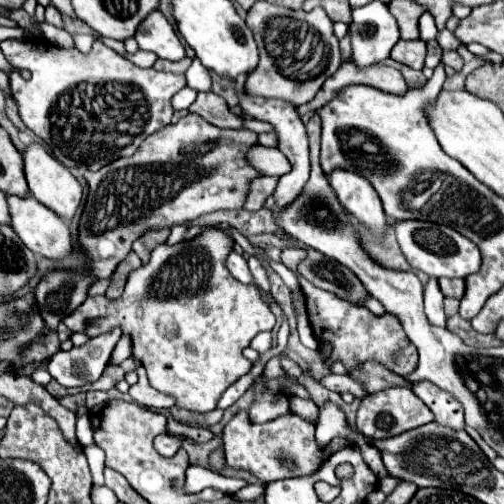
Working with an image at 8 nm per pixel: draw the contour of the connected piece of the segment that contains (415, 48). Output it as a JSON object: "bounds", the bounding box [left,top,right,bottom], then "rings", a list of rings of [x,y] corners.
{"bounds":[391,39,427,69],"rings":[[[399,39],[391,51],[391,59],[411,67],[411,69],[423,69],[423,61],[427,55],[427,43],[425,41],[405,41]]]}

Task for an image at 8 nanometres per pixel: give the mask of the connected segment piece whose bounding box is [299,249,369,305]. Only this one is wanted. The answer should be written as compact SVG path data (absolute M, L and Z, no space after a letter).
M315 249L307 251L307 259L299 263L299 273L315 287L335 293L353 305L361 305L363 297L369 297L369 293L363 289L363 283L351 273L351 269L331 261L329 257L323 257L323 253Z

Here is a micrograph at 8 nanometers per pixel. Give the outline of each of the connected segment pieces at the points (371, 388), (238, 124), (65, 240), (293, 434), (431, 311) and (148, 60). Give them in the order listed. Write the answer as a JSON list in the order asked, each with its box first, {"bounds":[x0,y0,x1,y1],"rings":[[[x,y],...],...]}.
[{"bounds":[349,361,413,393],"rings":[[[369,361],[369,363],[361,365],[359,369],[351,371],[349,375],[351,375],[353,379],[361,381],[369,393],[377,393],[377,391],[383,391],[383,389],[387,389],[387,387],[399,387],[399,385],[409,387],[409,389],[413,387],[411,381],[407,381],[407,379],[401,377],[401,375],[391,373],[389,369],[385,369],[383,365],[375,363],[375,361]]]},{"bounds":[189,93,245,129],"rings":[[[199,93],[197,99],[191,103],[189,113],[197,113],[211,121],[217,127],[229,127],[229,129],[243,129],[245,117],[231,113],[225,99],[215,93]]]},{"bounds":[9,197,73,261],"rings":[[[9,197],[9,213],[11,213],[11,227],[19,235],[19,239],[39,257],[61,261],[63,257],[69,257],[73,253],[73,241],[69,225],[59,219],[51,209],[41,205],[35,197]]]},{"bounds":[223,411,323,483],"rings":[[[239,411],[223,429],[223,447],[225,447],[225,463],[233,469],[245,469],[251,471],[259,481],[271,483],[277,479],[287,479],[287,477],[301,477],[315,473],[323,461],[321,447],[315,443],[315,427],[309,421],[303,421],[299,415],[289,413],[281,419],[273,419],[269,423],[257,425],[249,421],[249,415],[245,411]]]},{"bounds":[425,277,445,327],"rings":[[[431,277],[425,287],[425,315],[431,325],[445,327],[445,313],[443,313],[443,293],[437,285],[437,279]]]},{"bounds":[125,51,157,67],"rings":[[[137,51],[135,55],[125,53],[125,57],[127,57],[129,61],[133,61],[135,65],[139,65],[139,67],[153,67],[153,63],[157,61],[157,55],[151,53],[151,51]]]}]

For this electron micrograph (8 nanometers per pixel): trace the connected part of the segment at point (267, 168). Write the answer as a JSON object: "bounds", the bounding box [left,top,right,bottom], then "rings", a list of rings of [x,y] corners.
{"bounds":[247,145,291,175],"rings":[[[255,145],[255,149],[251,149],[251,153],[247,153],[247,161],[251,161],[253,169],[259,169],[259,173],[263,175],[285,175],[291,165],[287,161],[287,157],[283,157],[283,153],[279,153],[279,149],[275,147],[265,147],[265,145]]]}

